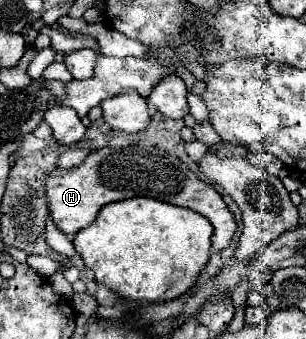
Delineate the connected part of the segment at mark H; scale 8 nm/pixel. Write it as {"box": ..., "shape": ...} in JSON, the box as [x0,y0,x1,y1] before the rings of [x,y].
{"box":[45,144,237,250],"shape":[[[139,144],[127,148],[107,146],[91,152],[75,168],[55,168],[47,176],[45,196],[53,222],[61,232],[71,236],[77,234],[81,228],[87,228],[105,204],[127,200],[133,196],[149,196],[203,214],[215,228],[213,232],[215,250],[225,250],[237,230],[231,210],[227,208],[223,196],[211,184],[199,180],[177,156],[169,156],[161,148],[147,148]]]}

